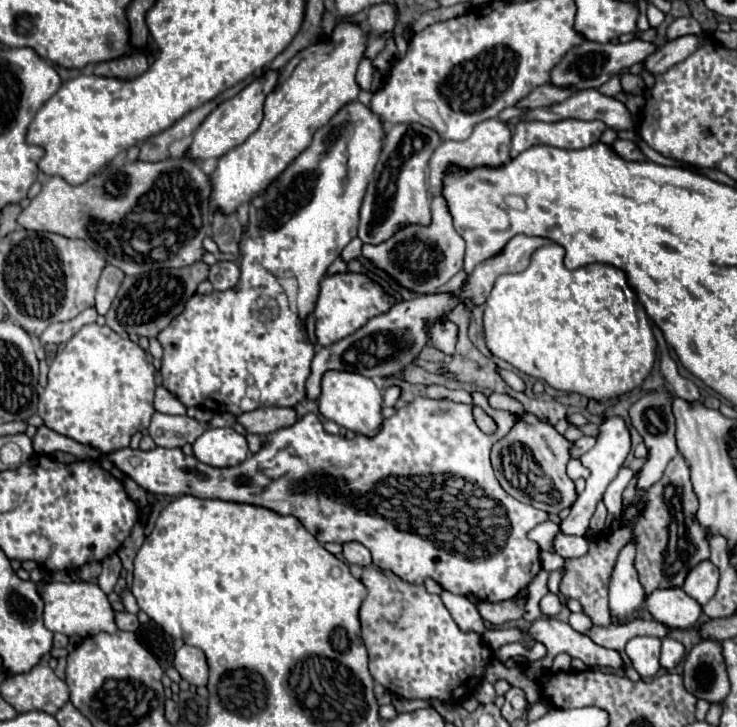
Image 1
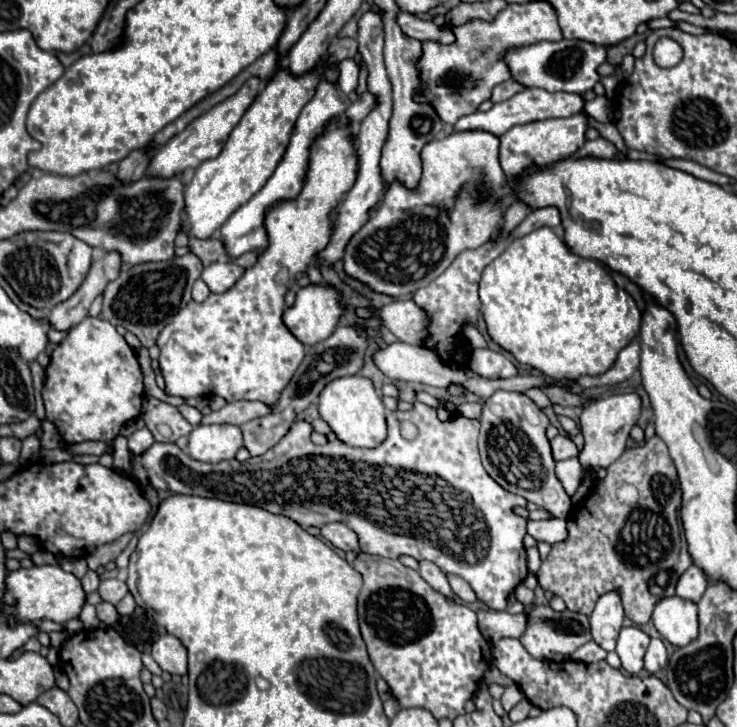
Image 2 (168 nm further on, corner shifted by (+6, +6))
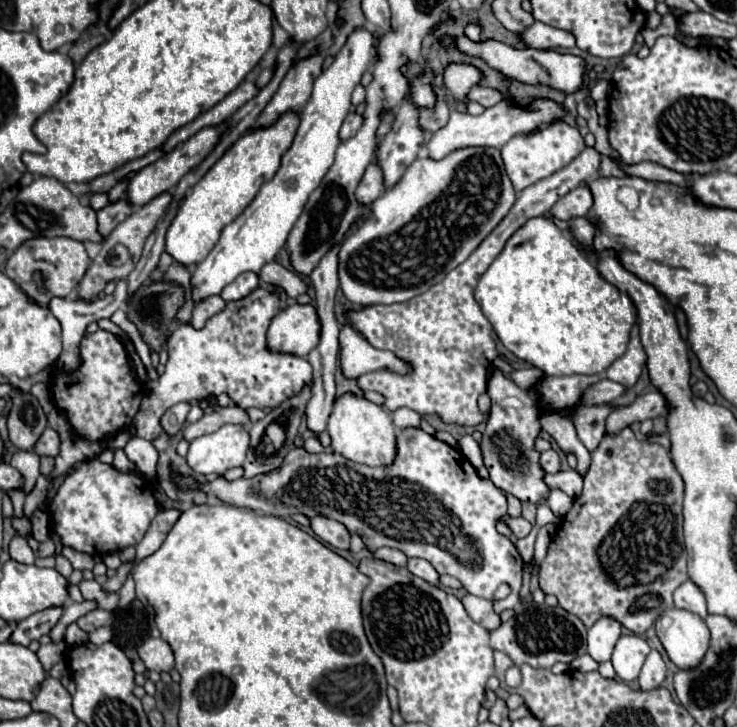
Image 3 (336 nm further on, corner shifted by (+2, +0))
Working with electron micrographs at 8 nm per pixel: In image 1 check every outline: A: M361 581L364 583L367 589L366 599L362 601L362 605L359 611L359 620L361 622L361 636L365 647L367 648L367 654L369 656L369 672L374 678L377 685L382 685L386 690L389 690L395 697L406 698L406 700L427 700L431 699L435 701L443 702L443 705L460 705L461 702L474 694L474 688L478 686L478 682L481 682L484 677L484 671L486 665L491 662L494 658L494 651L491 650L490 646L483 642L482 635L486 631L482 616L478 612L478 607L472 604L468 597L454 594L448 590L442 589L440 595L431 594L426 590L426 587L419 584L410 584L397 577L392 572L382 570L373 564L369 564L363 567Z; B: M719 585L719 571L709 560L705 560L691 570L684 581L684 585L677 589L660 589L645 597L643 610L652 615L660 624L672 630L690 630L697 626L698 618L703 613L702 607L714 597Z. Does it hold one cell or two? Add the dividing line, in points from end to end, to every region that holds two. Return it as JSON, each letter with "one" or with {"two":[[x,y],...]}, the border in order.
{"A":{"two":[[440,595],[439,598],[453,621],[461,629],[476,631],[481,636]]},"B":{"two":[[681,588],[692,597],[702,606]]}}

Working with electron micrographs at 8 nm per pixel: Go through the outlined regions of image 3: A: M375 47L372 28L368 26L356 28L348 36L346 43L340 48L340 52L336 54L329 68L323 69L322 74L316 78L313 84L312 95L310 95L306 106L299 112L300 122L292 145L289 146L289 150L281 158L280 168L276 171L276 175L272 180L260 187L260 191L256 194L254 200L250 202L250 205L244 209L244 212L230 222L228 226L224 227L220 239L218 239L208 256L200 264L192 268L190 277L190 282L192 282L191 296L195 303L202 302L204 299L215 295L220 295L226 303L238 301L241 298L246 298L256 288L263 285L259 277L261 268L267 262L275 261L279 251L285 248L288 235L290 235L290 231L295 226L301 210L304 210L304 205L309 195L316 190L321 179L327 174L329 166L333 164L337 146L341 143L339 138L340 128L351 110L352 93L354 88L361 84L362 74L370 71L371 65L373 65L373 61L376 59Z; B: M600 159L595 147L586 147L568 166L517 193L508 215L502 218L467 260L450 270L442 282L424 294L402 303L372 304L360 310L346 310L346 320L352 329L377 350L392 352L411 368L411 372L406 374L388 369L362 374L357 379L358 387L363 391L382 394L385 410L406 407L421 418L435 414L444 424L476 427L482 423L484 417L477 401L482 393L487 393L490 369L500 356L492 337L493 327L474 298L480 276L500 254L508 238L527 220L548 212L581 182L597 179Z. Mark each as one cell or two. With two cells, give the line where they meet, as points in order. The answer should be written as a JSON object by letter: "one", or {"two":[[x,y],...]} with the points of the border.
{"A":{"two":[[258,273],[254,271],[240,273],[220,294]]},"B":"one"}

